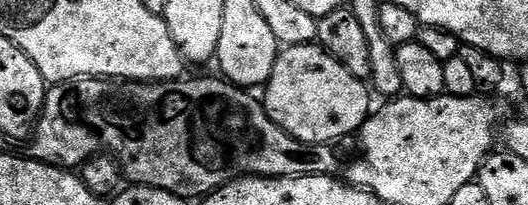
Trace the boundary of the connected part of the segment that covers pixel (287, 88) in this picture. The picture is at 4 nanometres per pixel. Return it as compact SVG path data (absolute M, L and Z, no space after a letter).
M317 45L285 48L272 69L272 77L266 82L264 94L266 94L264 106L272 121L276 121L280 129L305 143L332 143L345 140L353 131L355 134L361 128L372 111L371 92L367 84L352 73L348 73L348 69L340 65L340 61L333 59L327 51L323 51Z

